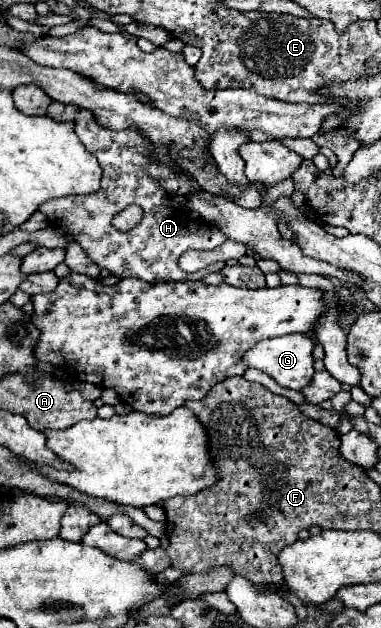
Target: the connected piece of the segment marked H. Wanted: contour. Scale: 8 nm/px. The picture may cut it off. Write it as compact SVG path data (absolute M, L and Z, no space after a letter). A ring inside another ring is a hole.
M50 102L46 116L52 120L70 120L74 122L74 132L80 138L80 142L86 146L88 152L92 152L102 168L102 182L100 190L86 196L64 196L64 198L52 198L44 202L38 210L50 220L54 226L64 226L66 232L72 232L74 240L80 242L80 246L86 250L86 254L100 266L110 270L118 278L140 278L146 282L186 282L186 280L200 280L210 272L220 272L220 264L210 264L208 268L202 268L194 274L184 272L178 266L178 258L186 250L212 250L220 246L226 236L212 228L212 224L204 224L204 220L192 220L188 212L174 208L170 204L170 194L164 190L164 186L150 176L148 164L156 162L160 166L168 166L172 170L180 170L176 160L172 160L166 146L152 144L138 128L130 126L122 132L104 128L96 124L96 118L92 112L80 106L72 104L60 104ZM138 204L144 210L144 218L140 224L128 232L120 232L112 226L112 216L120 212L122 208Z

